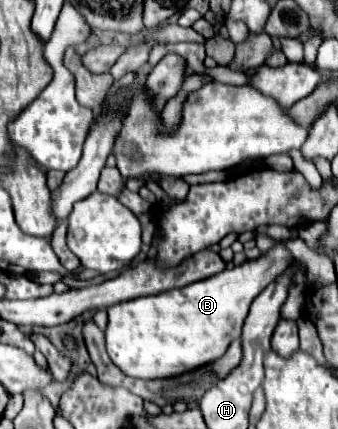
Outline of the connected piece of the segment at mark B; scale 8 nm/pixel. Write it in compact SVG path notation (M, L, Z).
M278 243L274 249L264 253L260 259L250 259L238 267L224 269L216 277L202 279L182 289L170 289L166 293L138 297L138 299L130 299L130 301L108 307L108 325L104 333L106 333L106 349L108 349L112 363L128 377L160 379L160 377L180 375L184 371L206 365L208 361L216 361L218 357L224 355L228 345L240 337L242 323L248 315L248 307L254 301L254 297L266 285L270 285L278 277L278 273L284 273L290 259L292 255L288 253L288 249L284 249Z

